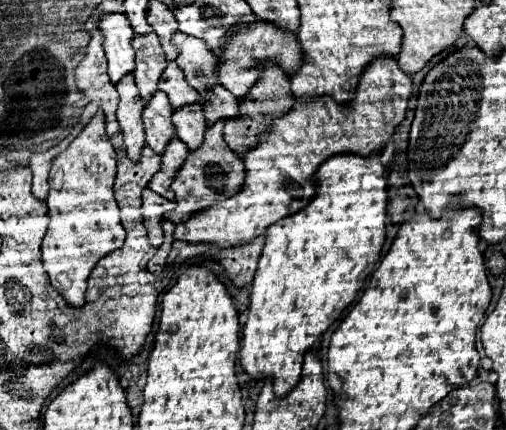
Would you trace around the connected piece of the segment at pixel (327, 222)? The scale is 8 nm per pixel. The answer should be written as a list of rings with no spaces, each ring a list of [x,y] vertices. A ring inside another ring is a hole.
[[[333,155],[319,167],[315,183],[317,197],[305,209],[269,227],[265,235],[267,243],[251,287],[249,317],[243,327],[239,363],[251,381],[271,379],[277,397],[287,395],[299,383],[303,355],[313,349],[315,341],[343,315],[343,311],[357,299],[359,291],[365,289],[385,241],[387,179],[379,155]]]

